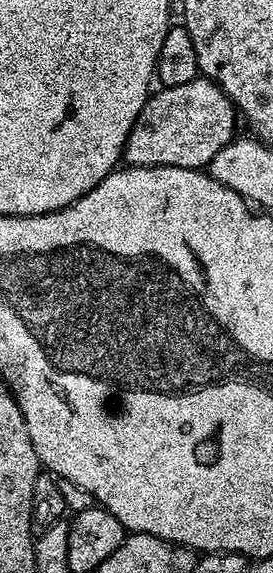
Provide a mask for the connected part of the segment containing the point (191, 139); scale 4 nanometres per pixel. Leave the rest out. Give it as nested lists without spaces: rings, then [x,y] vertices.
[[[208,78],[162,87],[146,100],[128,133],[125,162],[132,167],[205,168],[236,137],[234,119],[236,123],[234,102]]]

